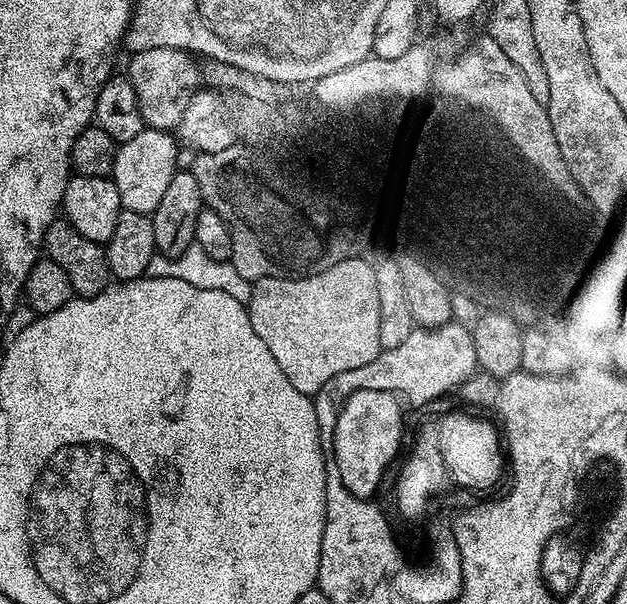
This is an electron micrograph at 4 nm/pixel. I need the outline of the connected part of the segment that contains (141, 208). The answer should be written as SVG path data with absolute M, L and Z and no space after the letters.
M148 126L142 128L139 134L135 134L135 138L118 147L111 179L115 190L119 190L124 211L149 216L157 209L171 178L178 171L178 147L178 141L168 131Z

